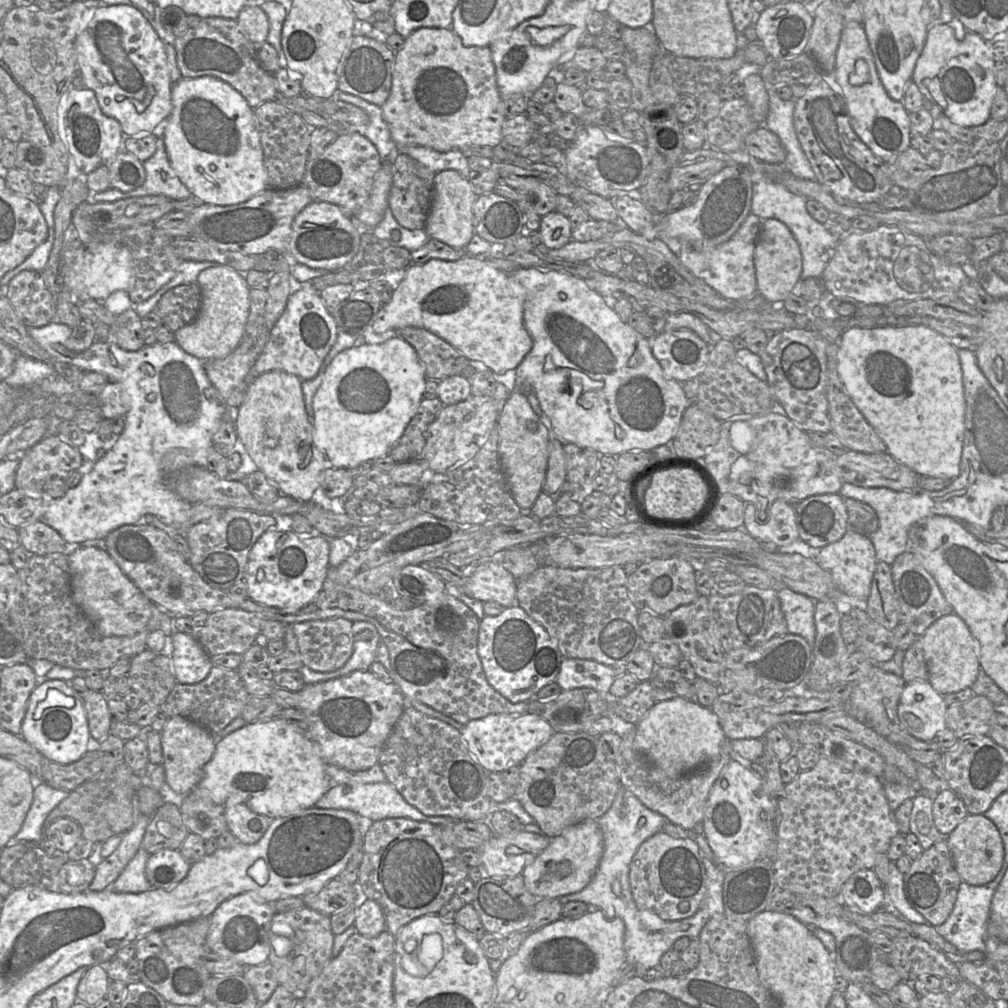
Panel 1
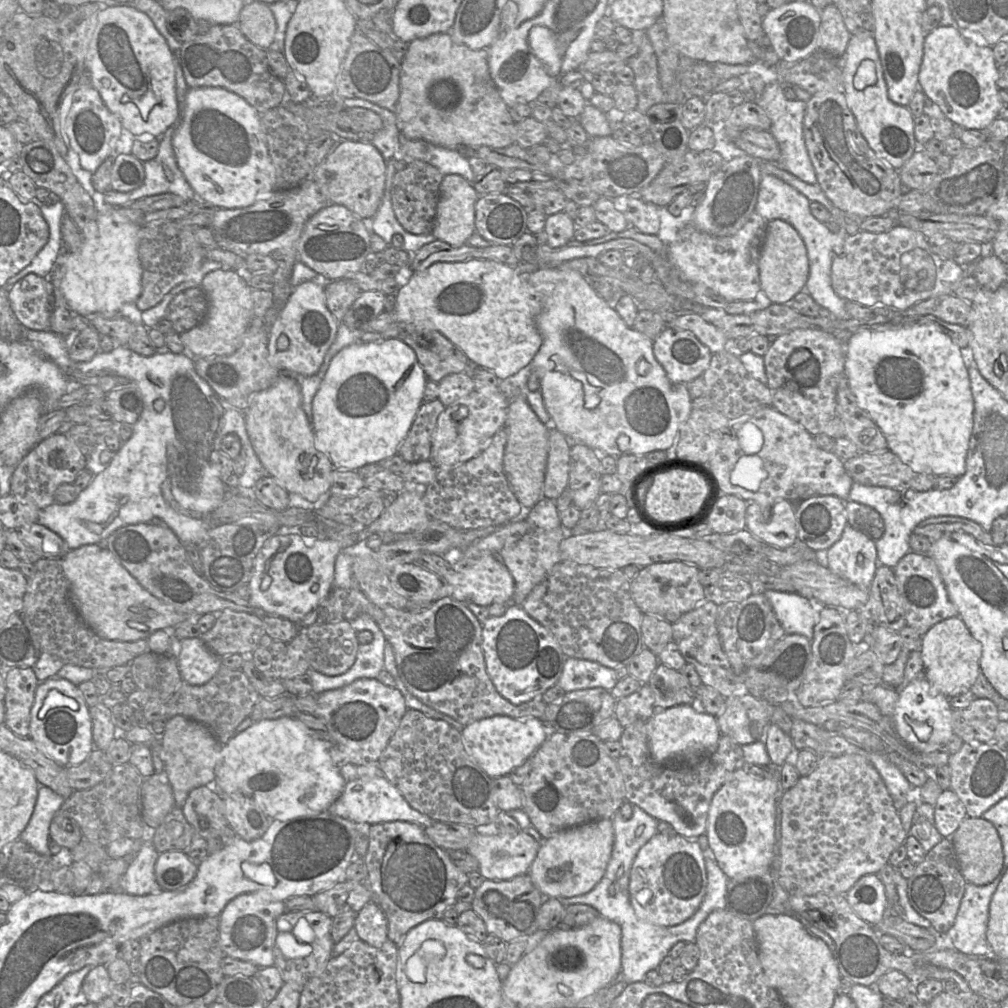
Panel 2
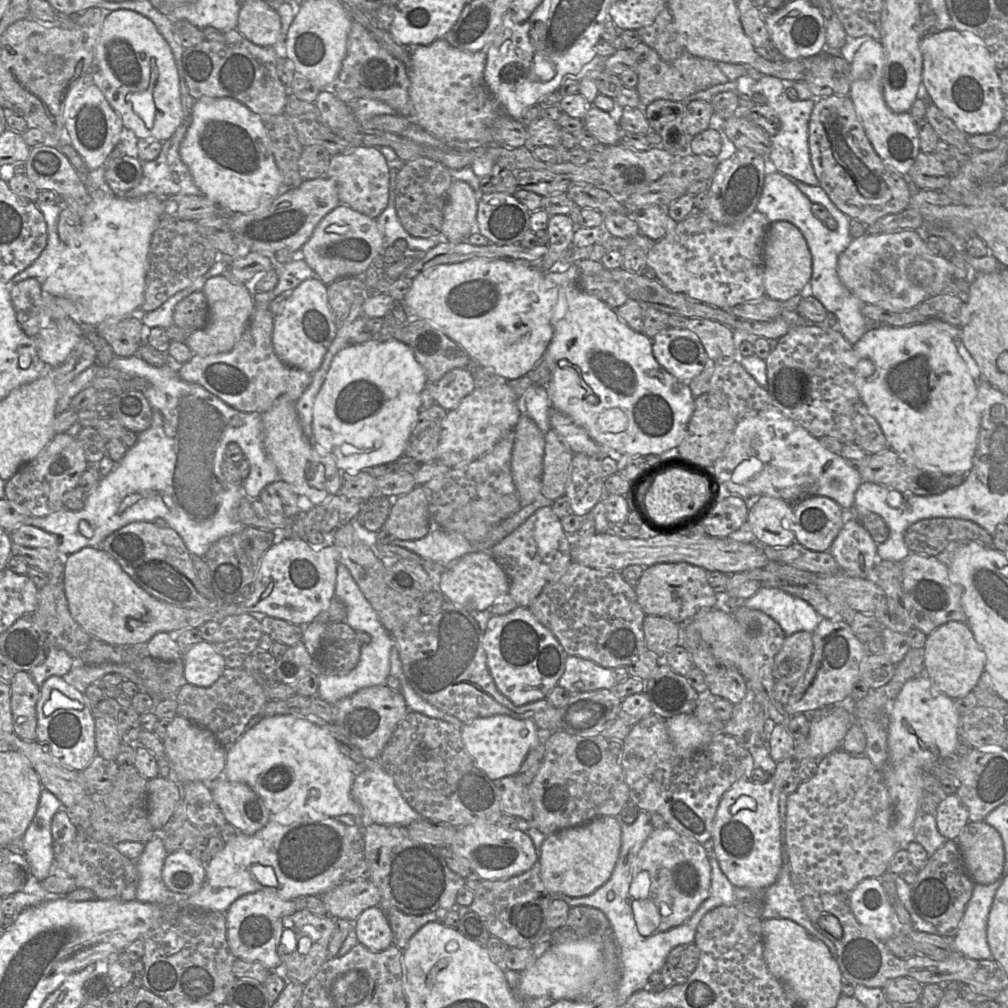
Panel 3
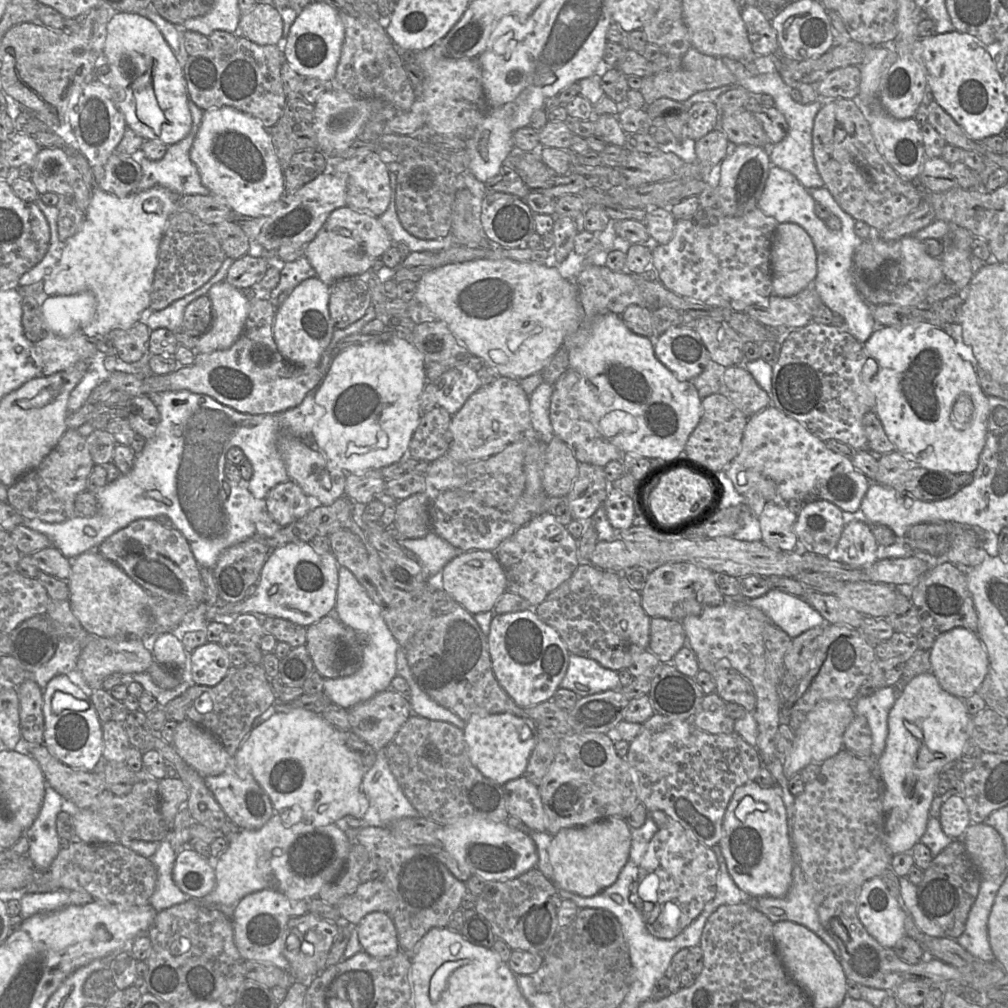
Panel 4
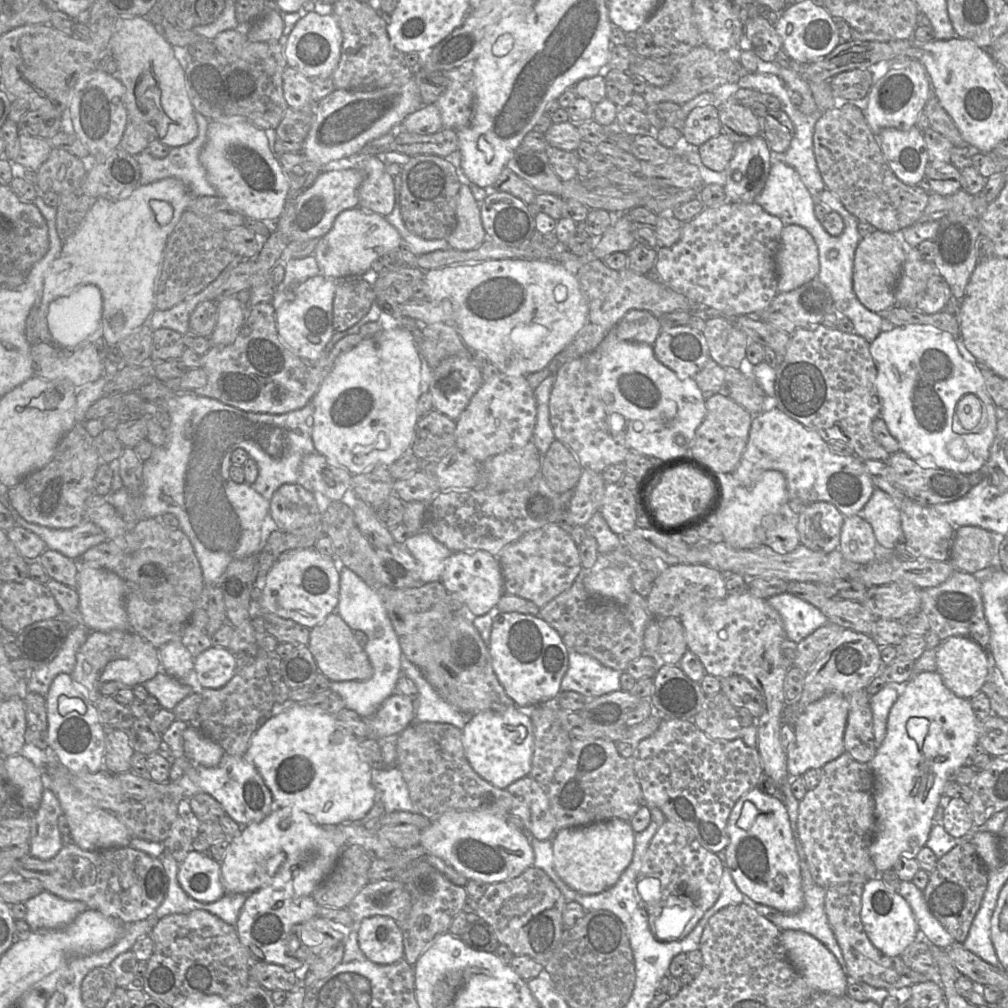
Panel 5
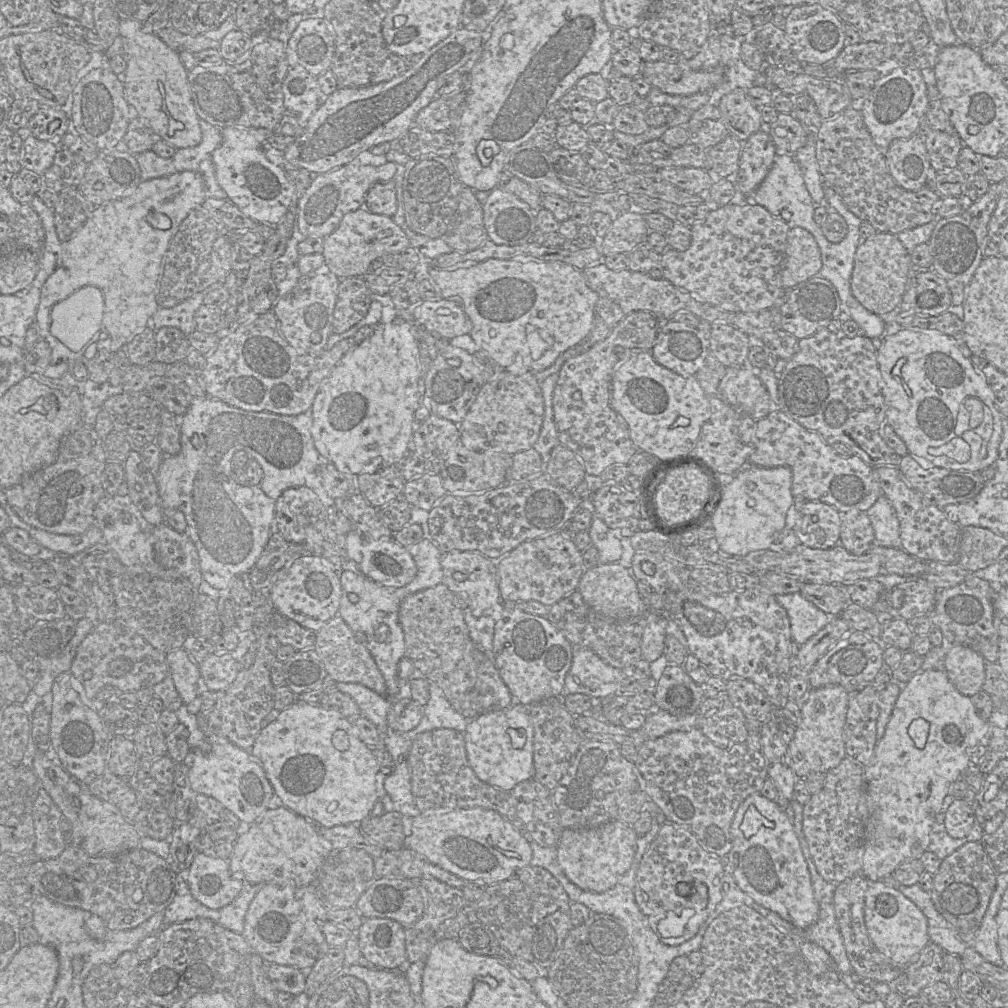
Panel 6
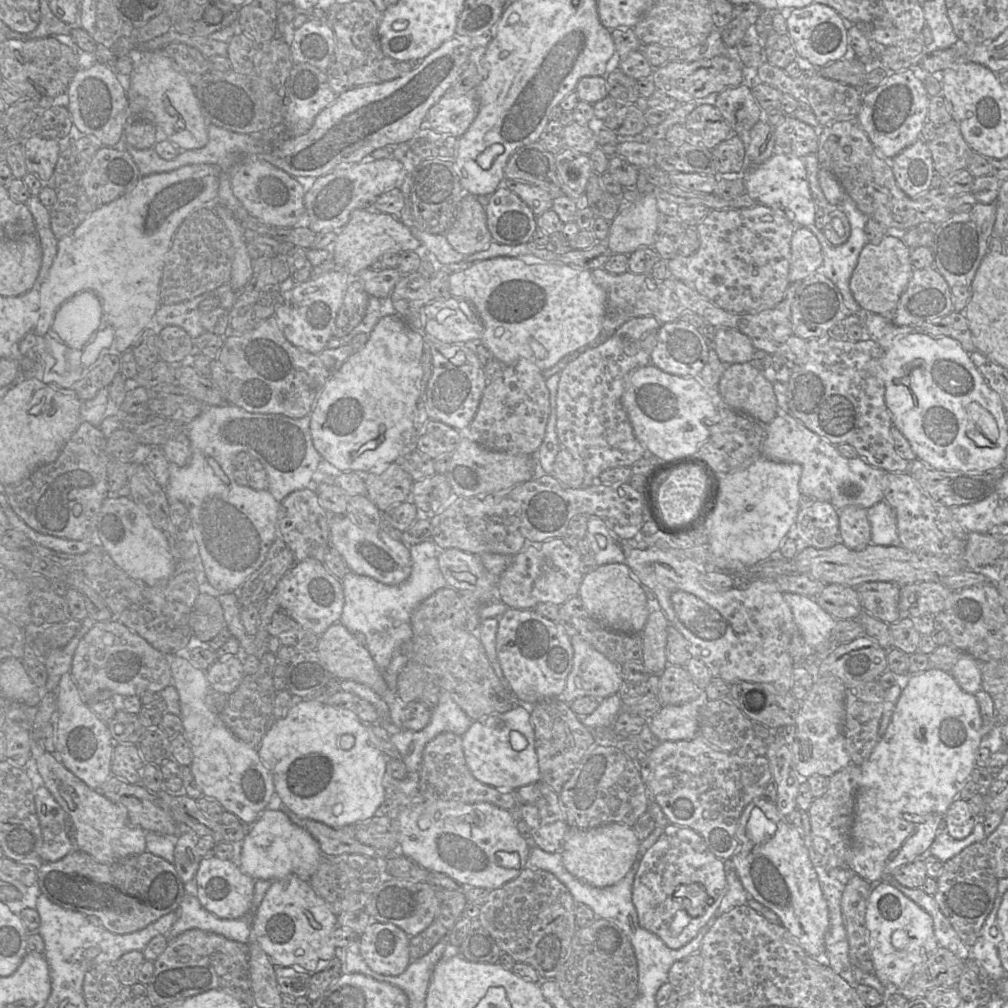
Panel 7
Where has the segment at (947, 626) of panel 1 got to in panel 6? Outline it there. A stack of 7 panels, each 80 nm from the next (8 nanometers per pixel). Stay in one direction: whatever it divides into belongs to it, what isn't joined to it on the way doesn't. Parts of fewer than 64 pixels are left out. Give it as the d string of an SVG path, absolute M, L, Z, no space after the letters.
M964 645L949 646L945 659L945 672L963 695L972 697L982 690L985 682L984 658L975 650Z

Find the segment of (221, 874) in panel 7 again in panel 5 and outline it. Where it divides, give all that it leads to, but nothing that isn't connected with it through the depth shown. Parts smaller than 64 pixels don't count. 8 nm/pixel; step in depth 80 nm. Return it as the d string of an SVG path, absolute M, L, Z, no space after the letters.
M193 850L179 864L178 882L190 897L200 902L212 903L226 894L220 862Z

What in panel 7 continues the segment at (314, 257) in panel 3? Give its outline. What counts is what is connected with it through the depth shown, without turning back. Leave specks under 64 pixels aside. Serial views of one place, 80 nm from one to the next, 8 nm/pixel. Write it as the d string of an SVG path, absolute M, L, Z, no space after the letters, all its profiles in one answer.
M364 208L351 213L347 224L338 231L330 251L337 268L347 271L352 277L357 277L359 272L369 268L386 252L415 251L420 245L420 241L399 219L387 213L372 213Z

